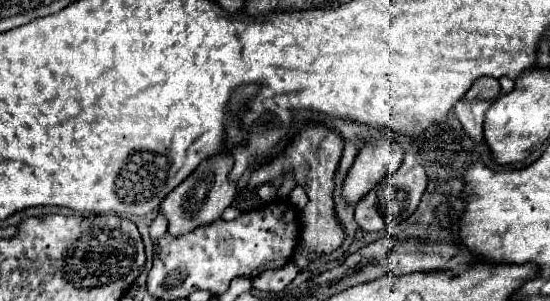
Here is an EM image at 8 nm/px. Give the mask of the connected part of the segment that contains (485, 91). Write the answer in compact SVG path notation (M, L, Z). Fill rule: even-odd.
M478 79L478 83L474 83L470 91L464 95L464 101L474 101L474 99L490 101L498 97L498 93L500 93L500 85L496 79Z

